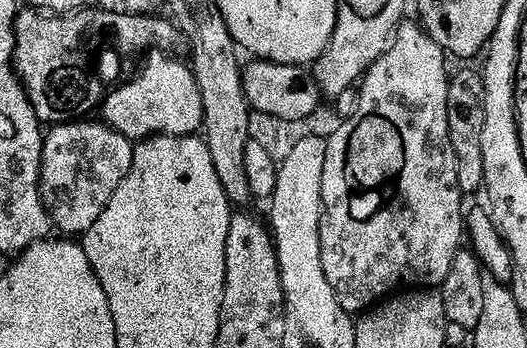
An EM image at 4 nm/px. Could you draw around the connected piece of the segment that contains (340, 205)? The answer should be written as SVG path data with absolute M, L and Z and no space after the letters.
M402 23L393 33L389 49L369 67L369 71L360 81L361 97L357 112L351 114L349 120L340 121L336 125L338 128L334 130L333 136L328 137L326 166L323 169L322 182L322 206L324 208L324 215L321 218L323 274L327 274L327 282L331 282L331 290L335 290L335 298L339 298L339 306L343 306L343 310L347 313L364 313L402 290L440 289L441 284L447 278L447 274L451 274L451 262L455 262L455 254L462 251L463 237L467 232L467 216L464 211L461 213L463 193L459 186L457 155L451 146L451 138L449 137L447 90L451 79L451 68L445 65L445 60L447 61L447 53L437 45L435 38L431 38L420 23Z

